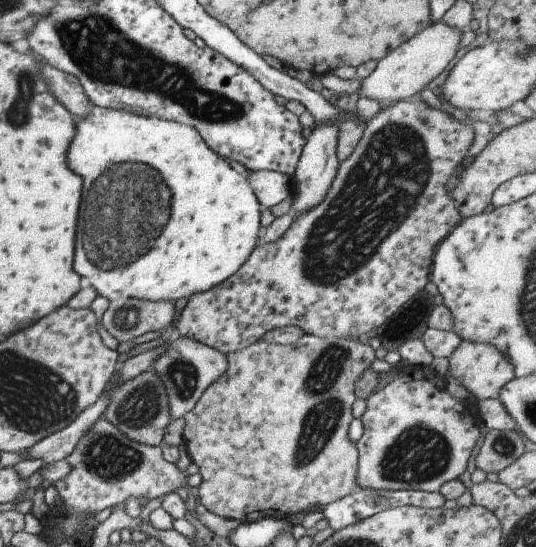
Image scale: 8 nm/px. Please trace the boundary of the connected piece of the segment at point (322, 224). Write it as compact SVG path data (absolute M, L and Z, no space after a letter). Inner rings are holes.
M398 101L397 105L387 111L382 111L372 117L363 131L362 139L352 152L352 155L339 162L337 174L332 187L328 190L326 197L310 211L296 216L288 231L278 240L271 244L262 241L257 244L253 252L248 256L244 265L233 273L226 281L219 283L215 288L207 292L195 294L188 298L186 306L182 309L180 318L174 322L172 331L178 336L184 336L194 341L203 343L222 353L234 353L262 339L269 331L286 326L296 326L303 329L306 334L312 334L319 338L342 337L356 339L360 335L366 335L373 329L377 330L386 323L388 317L392 317L402 305L410 301L414 295L426 287L430 280L433 257L439 243L458 225L460 221L459 211L453 204L446 183L450 177L458 177L461 169L462 159L472 145L474 133L468 127L454 117L431 108L426 103L410 103Z

